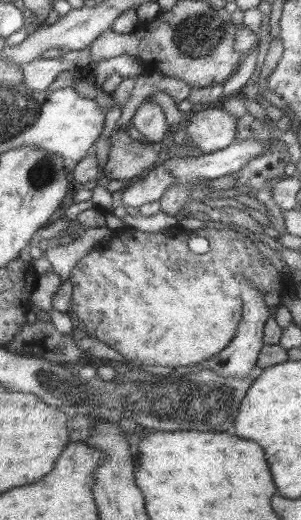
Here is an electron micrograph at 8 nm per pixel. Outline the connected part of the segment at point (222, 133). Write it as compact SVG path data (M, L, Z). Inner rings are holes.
M207 107L189 117L183 128L189 142L204 154L215 152L235 141L236 118L222 108Z

